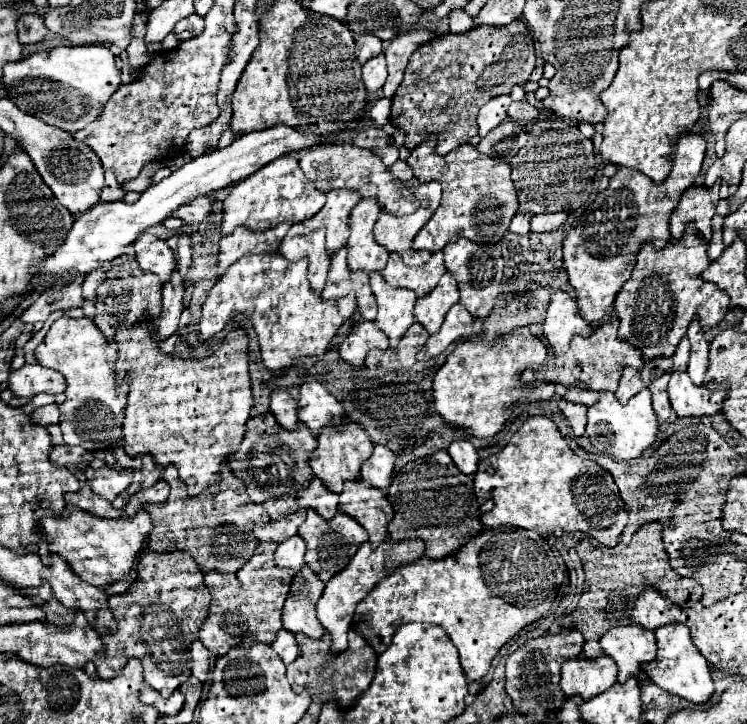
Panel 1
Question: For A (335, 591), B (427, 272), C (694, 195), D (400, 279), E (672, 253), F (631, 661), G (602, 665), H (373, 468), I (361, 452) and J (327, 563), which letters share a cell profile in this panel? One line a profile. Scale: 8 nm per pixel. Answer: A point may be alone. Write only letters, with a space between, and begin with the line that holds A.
A
B D
C
E
F
G
H
I
J

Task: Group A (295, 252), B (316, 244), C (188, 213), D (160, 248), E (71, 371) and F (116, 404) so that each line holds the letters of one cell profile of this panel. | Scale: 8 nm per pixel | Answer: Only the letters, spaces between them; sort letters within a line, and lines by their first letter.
A B
C
D
E F

